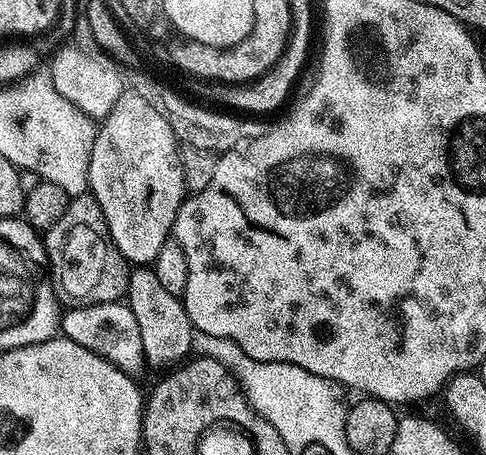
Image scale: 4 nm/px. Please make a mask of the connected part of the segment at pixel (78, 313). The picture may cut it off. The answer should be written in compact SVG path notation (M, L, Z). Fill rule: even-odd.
M127 303L95 304L81 308L69 307L60 317L63 339L73 340L78 346L98 354L122 372L137 374L145 371L142 339L138 324Z

